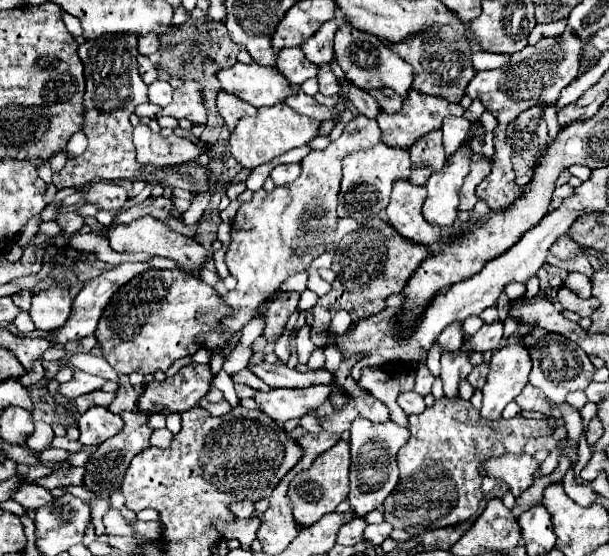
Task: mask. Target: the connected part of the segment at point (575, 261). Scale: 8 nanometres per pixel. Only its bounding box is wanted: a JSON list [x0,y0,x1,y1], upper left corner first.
[546,255,593,279]

